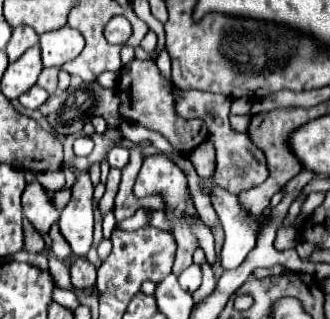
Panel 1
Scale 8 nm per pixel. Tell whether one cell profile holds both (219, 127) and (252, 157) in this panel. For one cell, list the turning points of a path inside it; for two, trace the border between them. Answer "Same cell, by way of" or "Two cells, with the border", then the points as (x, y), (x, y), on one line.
Same cell, by way of (234, 145)

